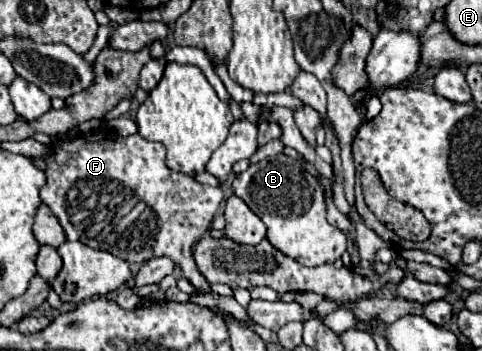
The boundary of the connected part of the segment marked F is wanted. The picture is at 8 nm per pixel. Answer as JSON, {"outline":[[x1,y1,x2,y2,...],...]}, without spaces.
{"outline":[[108,127,100,129,100,133,88,133,70,141,58,141,54,137,54,157,44,157,48,163,48,183,40,191,42,201,62,223,68,241,80,241,88,247,108,251,128,263,144,263,152,257,170,257,196,291,212,293,208,279,196,267,192,247,210,229,214,213,222,201,222,191,220,187,196,183,188,175,168,169,164,153,166,149,160,143,146,141,140,135,118,137,116,131]]}

